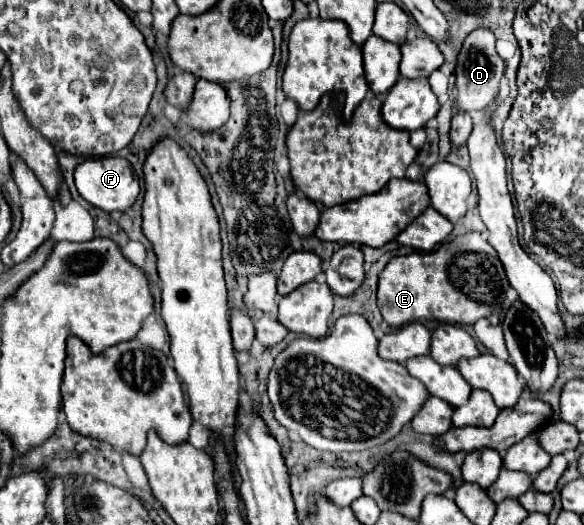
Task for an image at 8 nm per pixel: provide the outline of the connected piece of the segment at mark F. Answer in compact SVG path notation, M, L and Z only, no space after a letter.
M96 157L96 159L86 159L84 163L80 163L74 171L74 179L76 179L76 189L78 193L92 203L94 207L102 209L102 211L126 211L132 207L132 203L136 201L138 193L140 193L140 183L138 183L138 175L134 173L132 165L122 159L122 157Z

